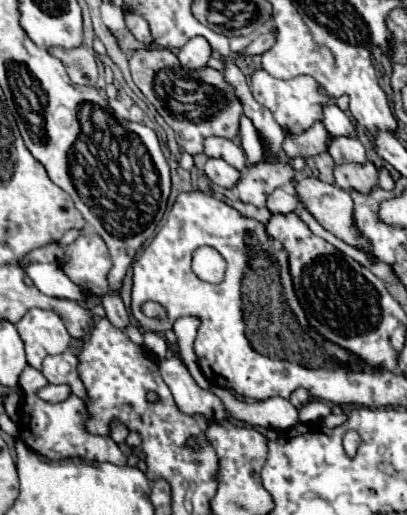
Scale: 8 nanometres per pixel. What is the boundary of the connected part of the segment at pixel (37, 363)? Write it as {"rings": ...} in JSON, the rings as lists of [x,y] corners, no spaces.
{"rings":[[[30,309],[16,323],[16,329],[26,345],[28,365],[34,369],[42,367],[42,359],[46,355],[58,355],[70,347],[70,333],[54,311]]]}

